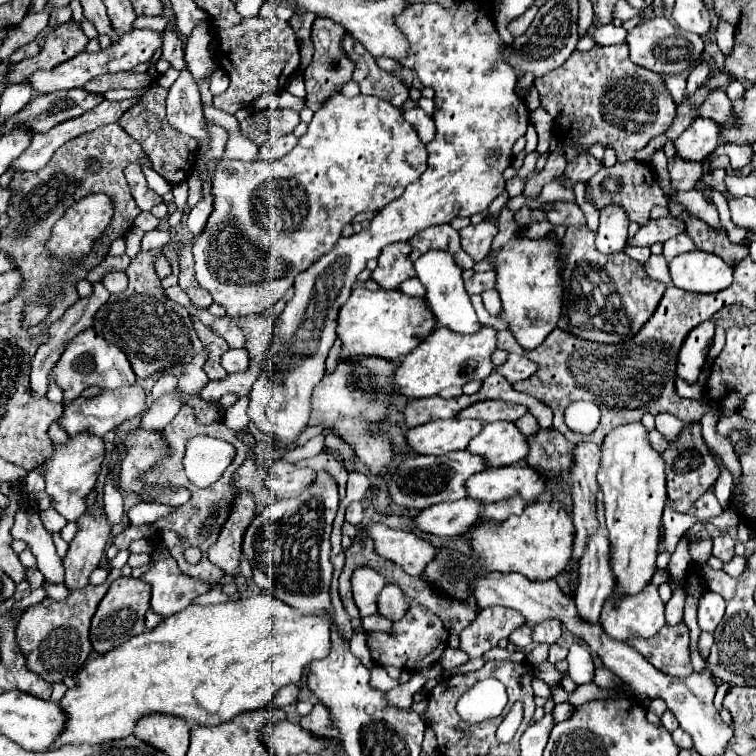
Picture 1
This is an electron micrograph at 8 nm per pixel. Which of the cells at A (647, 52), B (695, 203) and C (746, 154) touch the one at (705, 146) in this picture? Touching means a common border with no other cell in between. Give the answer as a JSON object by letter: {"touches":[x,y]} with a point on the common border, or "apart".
{"A":"apart","B":"apart","C":{"touches":[714,150]}}

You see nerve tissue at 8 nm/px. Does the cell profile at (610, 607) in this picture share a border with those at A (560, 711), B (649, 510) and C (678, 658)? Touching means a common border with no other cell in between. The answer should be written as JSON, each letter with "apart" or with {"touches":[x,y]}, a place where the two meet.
{"A":"apart","B":{"touches":[633,594]},"C":{"touches":[645,637]}}

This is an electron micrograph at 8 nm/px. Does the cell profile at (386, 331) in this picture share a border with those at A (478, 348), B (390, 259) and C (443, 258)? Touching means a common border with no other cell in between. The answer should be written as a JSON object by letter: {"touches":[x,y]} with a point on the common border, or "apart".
{"A":{"touches":[415,347]},"B":{"touches":[390,289]},"C":{"touches":[431,310]}}

